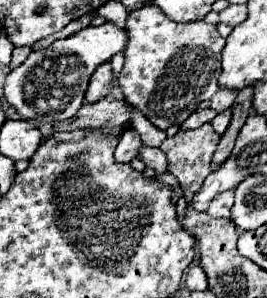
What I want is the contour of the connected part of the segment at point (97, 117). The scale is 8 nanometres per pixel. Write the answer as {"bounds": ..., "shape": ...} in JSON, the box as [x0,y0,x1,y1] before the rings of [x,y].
{"bounds":[53,96,129,132],"shape":[[[105,96],[103,100],[95,104],[83,104],[75,118],[63,120],[59,124],[53,124],[53,132],[73,132],[77,128],[97,128],[105,124],[107,120],[113,120],[115,124],[129,124],[129,112],[125,100],[115,100],[113,96]]]}

